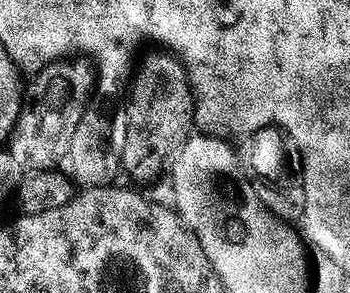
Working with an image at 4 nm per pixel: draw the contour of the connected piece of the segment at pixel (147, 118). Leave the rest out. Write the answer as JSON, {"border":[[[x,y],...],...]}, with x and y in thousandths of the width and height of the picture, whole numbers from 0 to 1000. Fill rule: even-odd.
{"border":[[[503,181],[426,184],[403,212],[357,379],[369,399],[363,478],[351,491],[349,584],[403,621],[426,621],[460,577],[503,543],[517,498],[540,481],[557,444],[554,287],[531,218]]]}

